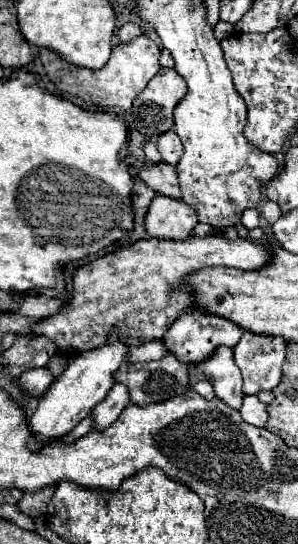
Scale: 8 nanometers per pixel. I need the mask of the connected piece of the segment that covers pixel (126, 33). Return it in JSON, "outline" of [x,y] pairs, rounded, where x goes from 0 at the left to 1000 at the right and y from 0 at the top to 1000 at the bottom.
{"outline":[[[426,40],[426,44],[413,44],[413,48],[393,55],[393,74],[399,74],[406,81],[419,81],[419,77],[460,70],[460,63],[473,63],[473,51],[466,51],[460,44]]]}

